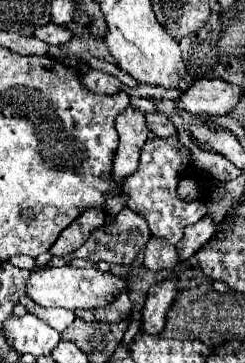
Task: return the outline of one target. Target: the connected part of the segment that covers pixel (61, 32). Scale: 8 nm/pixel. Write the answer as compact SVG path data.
M53 23L43 25L43 27L37 29L33 35L35 35L37 39L49 43L49 45L63 45L63 43L67 43L67 41L73 37L71 31L59 27L59 25L53 25Z

